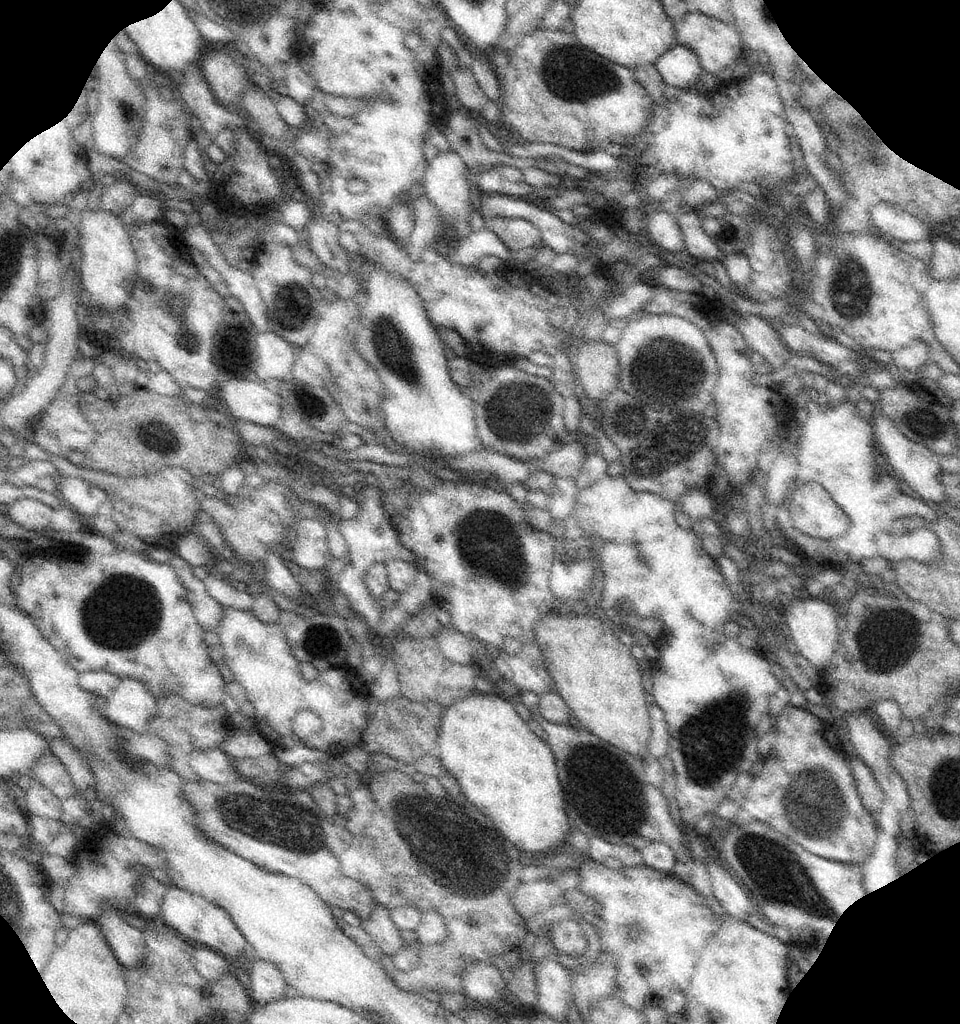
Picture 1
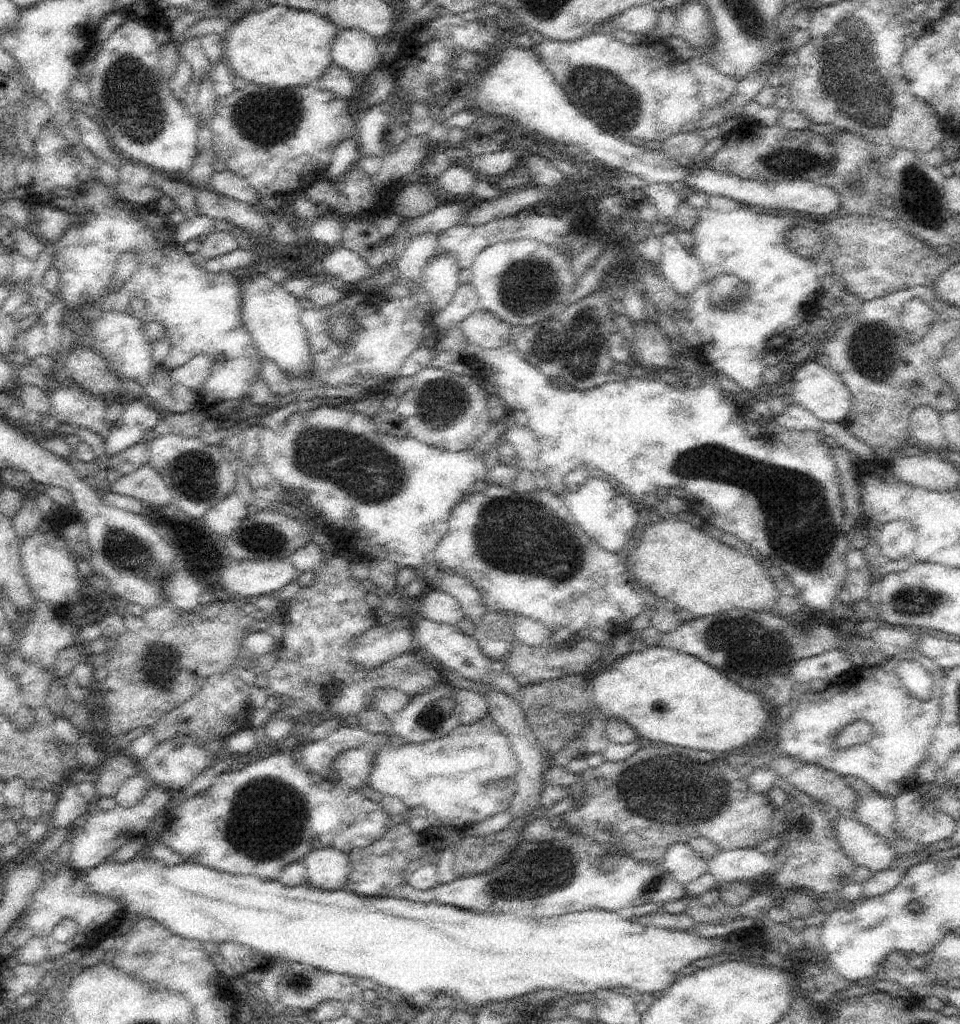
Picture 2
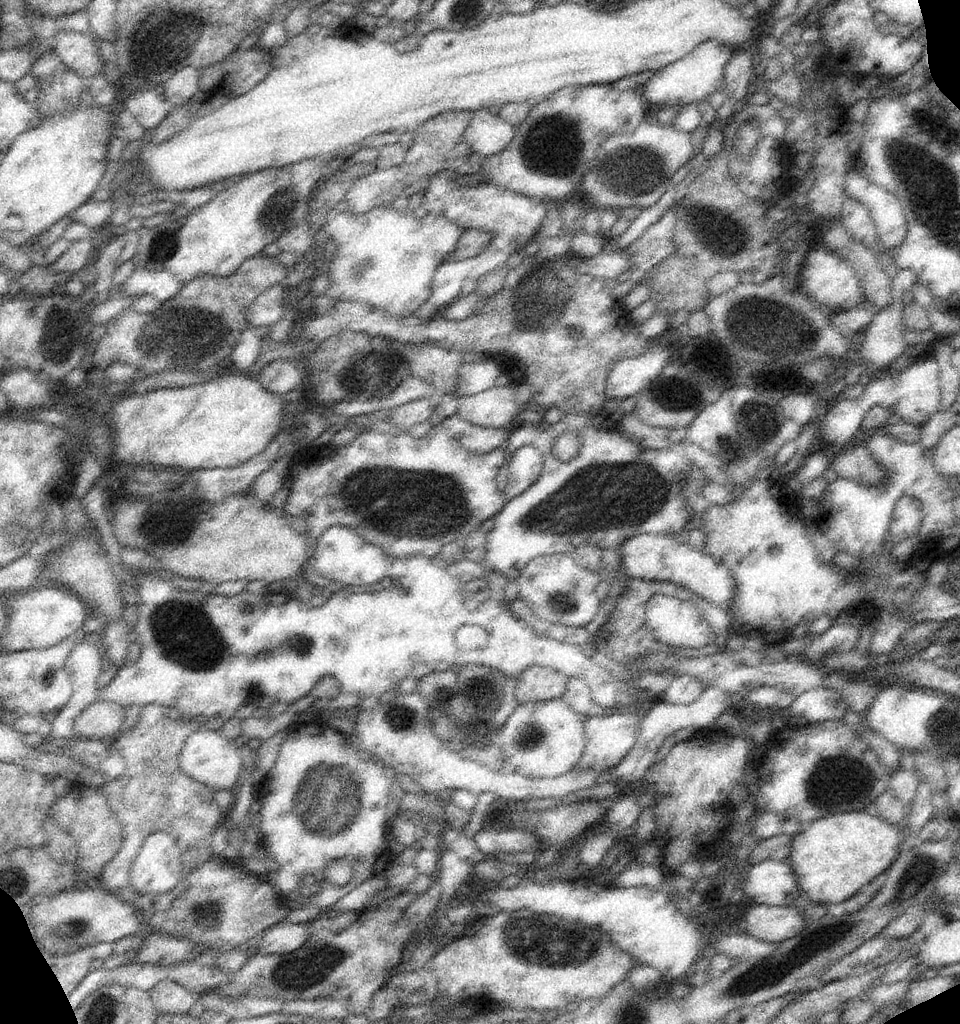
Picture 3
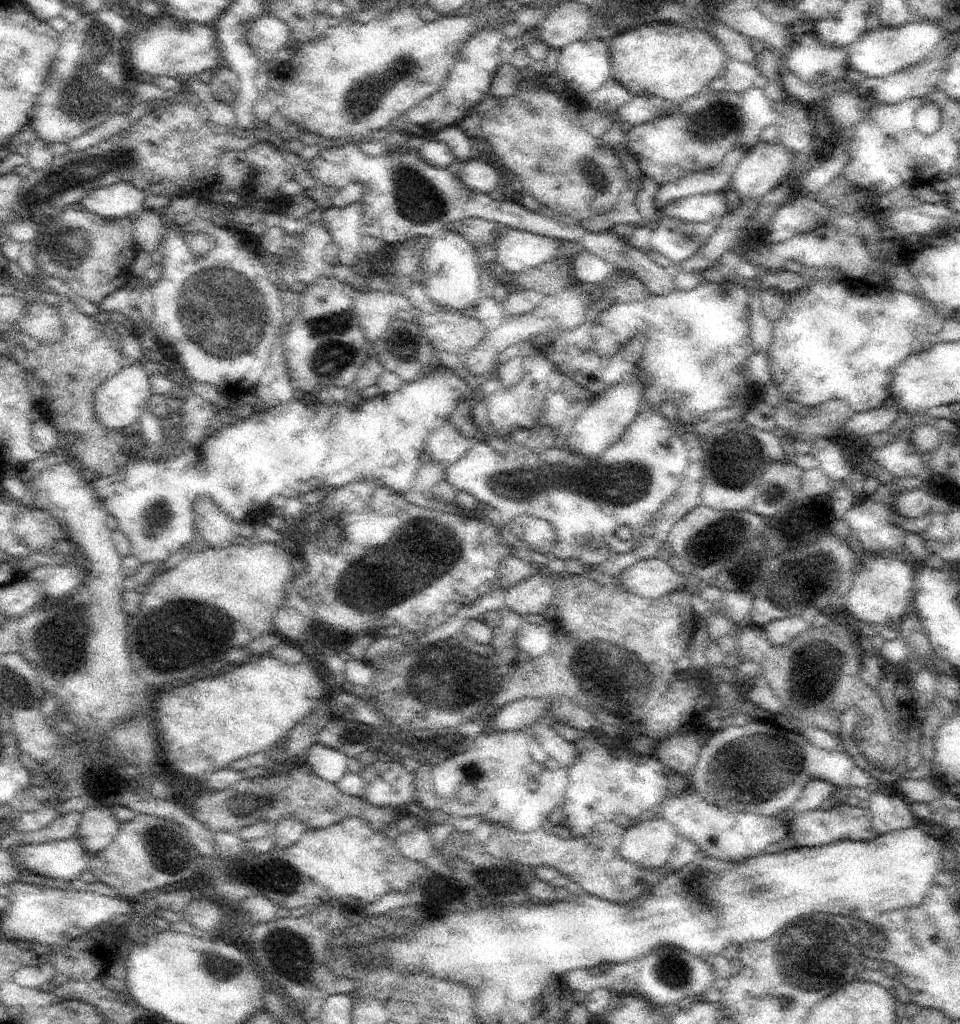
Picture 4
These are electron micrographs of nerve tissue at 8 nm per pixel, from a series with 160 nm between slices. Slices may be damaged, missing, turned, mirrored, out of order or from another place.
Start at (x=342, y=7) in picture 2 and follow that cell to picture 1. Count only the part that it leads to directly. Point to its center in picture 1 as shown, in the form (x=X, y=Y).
(x=717, y=44)

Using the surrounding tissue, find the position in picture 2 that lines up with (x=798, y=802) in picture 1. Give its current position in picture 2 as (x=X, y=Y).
(x=910, y=532)

